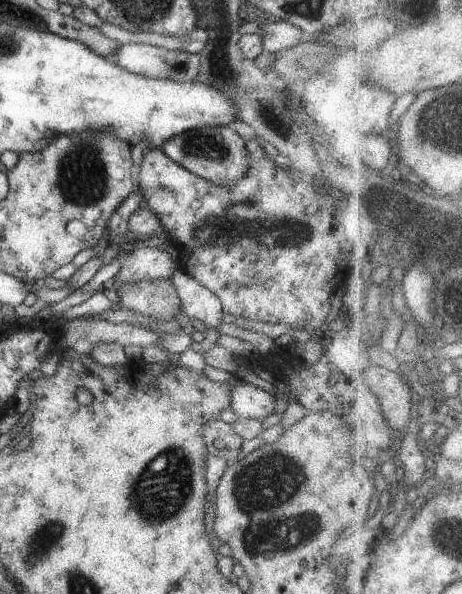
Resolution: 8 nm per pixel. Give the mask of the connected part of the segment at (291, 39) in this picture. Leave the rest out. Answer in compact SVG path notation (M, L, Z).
M266 21L261 27L264 30L263 51L265 53L278 53L290 50L303 43L303 31L291 23L282 21Z

